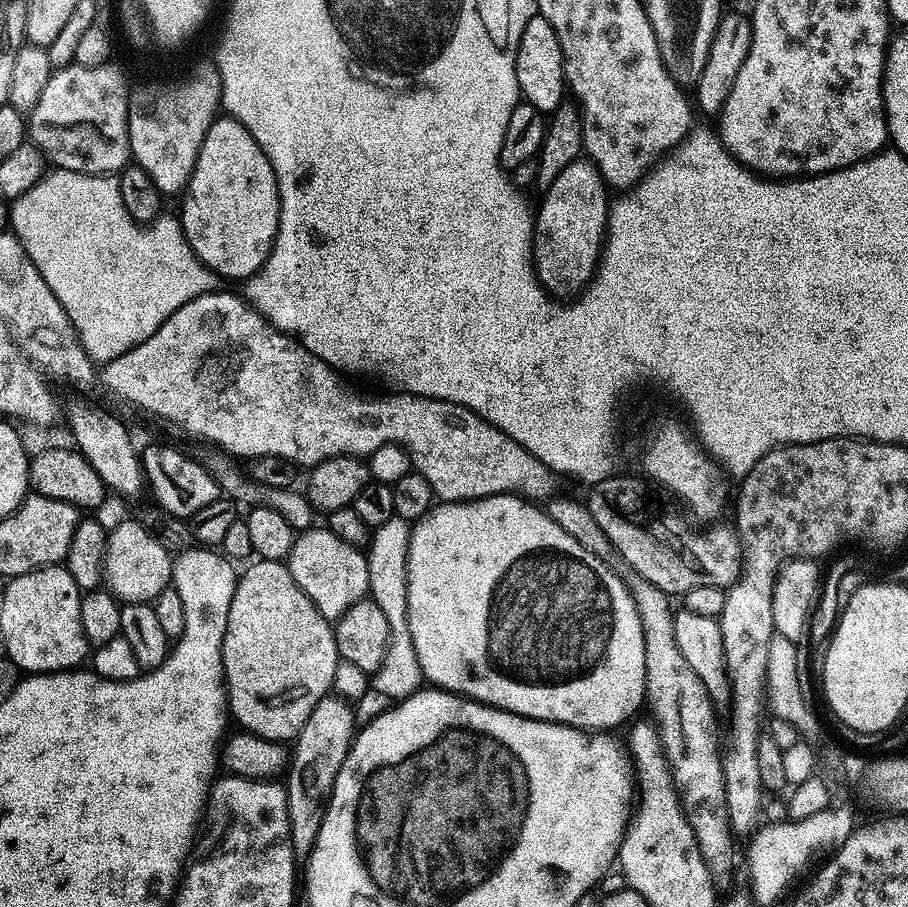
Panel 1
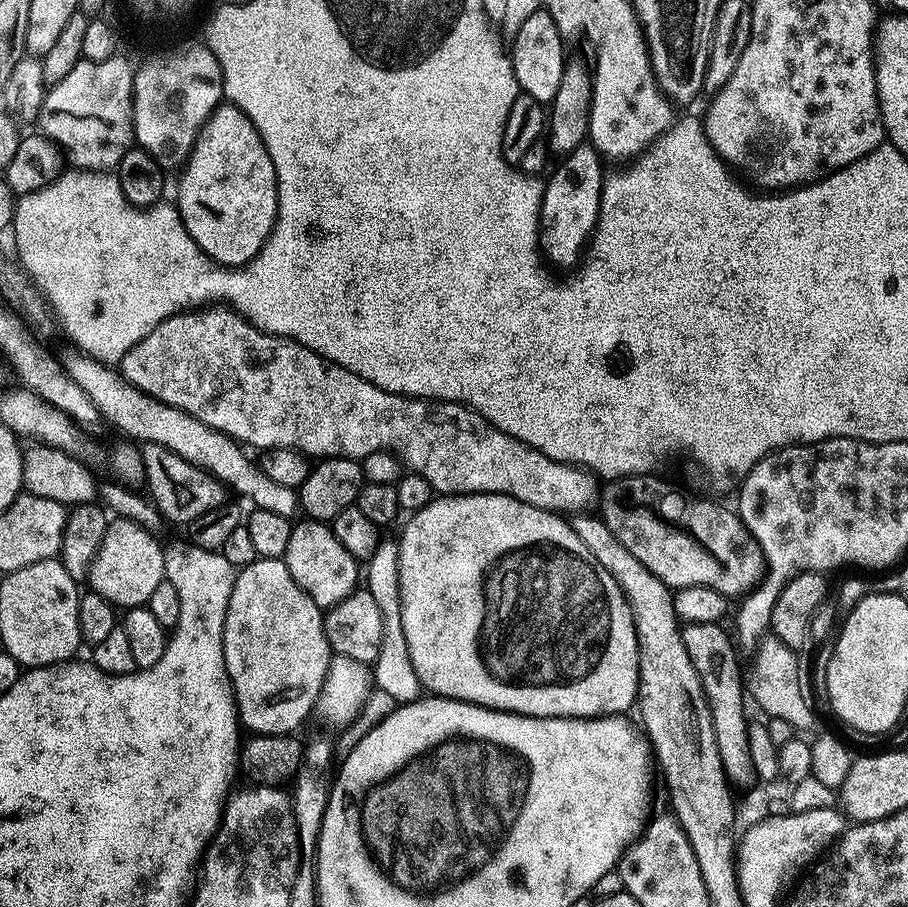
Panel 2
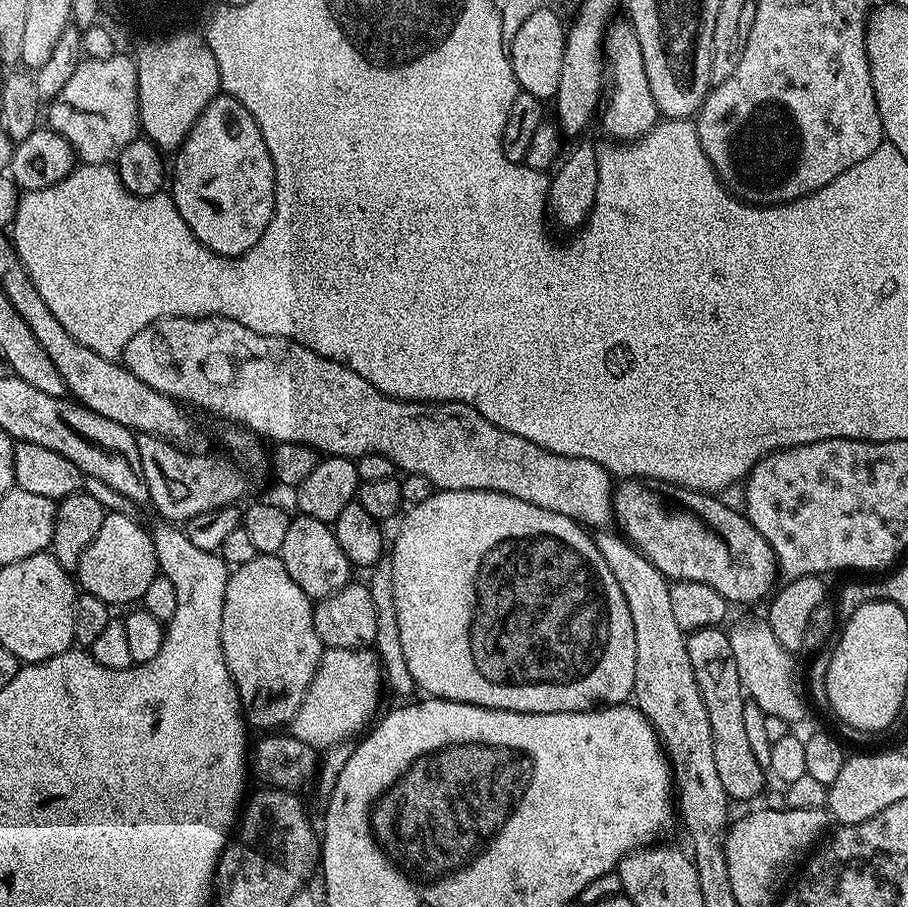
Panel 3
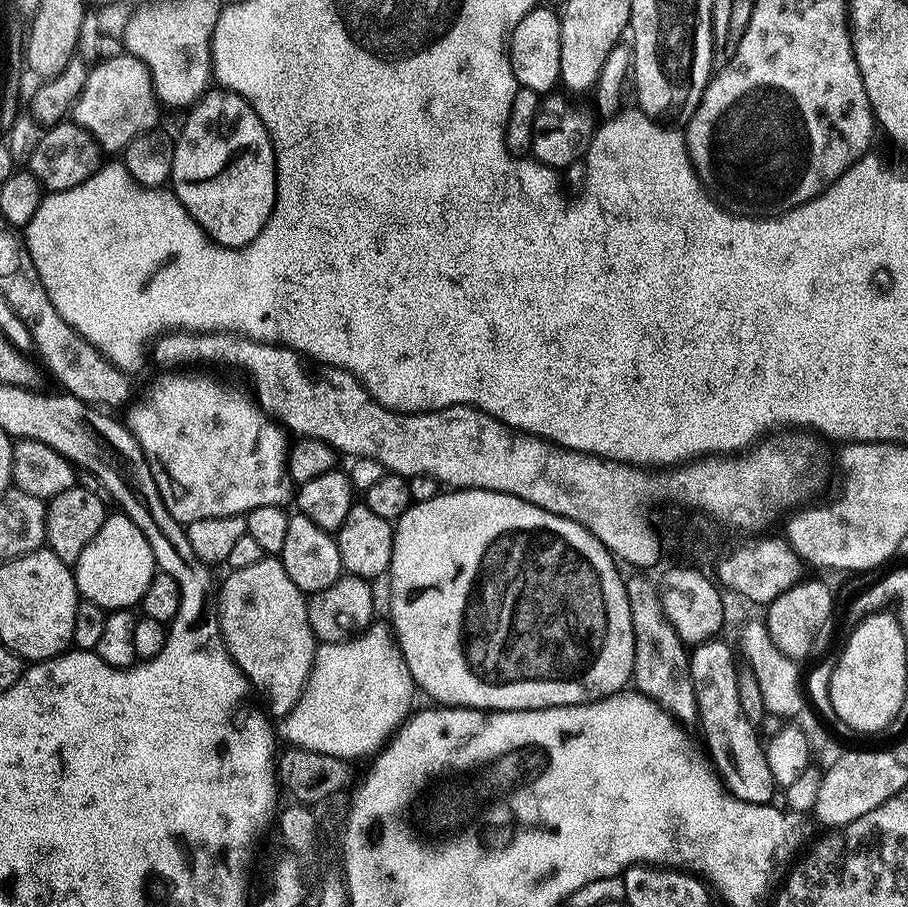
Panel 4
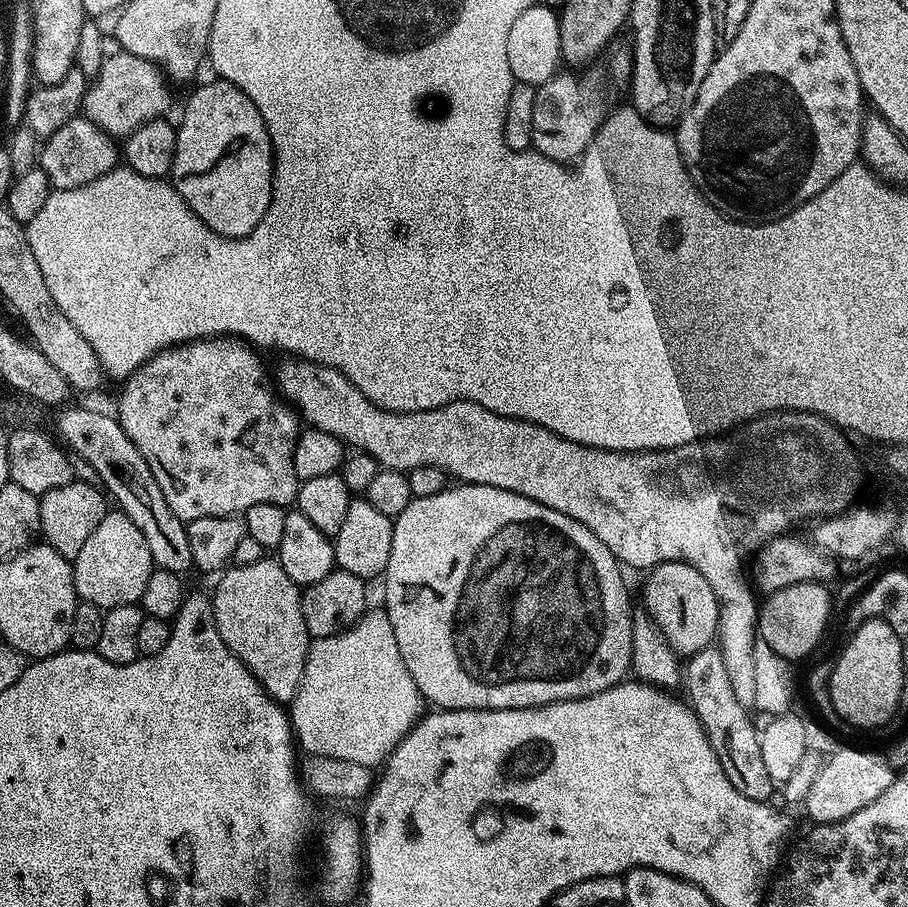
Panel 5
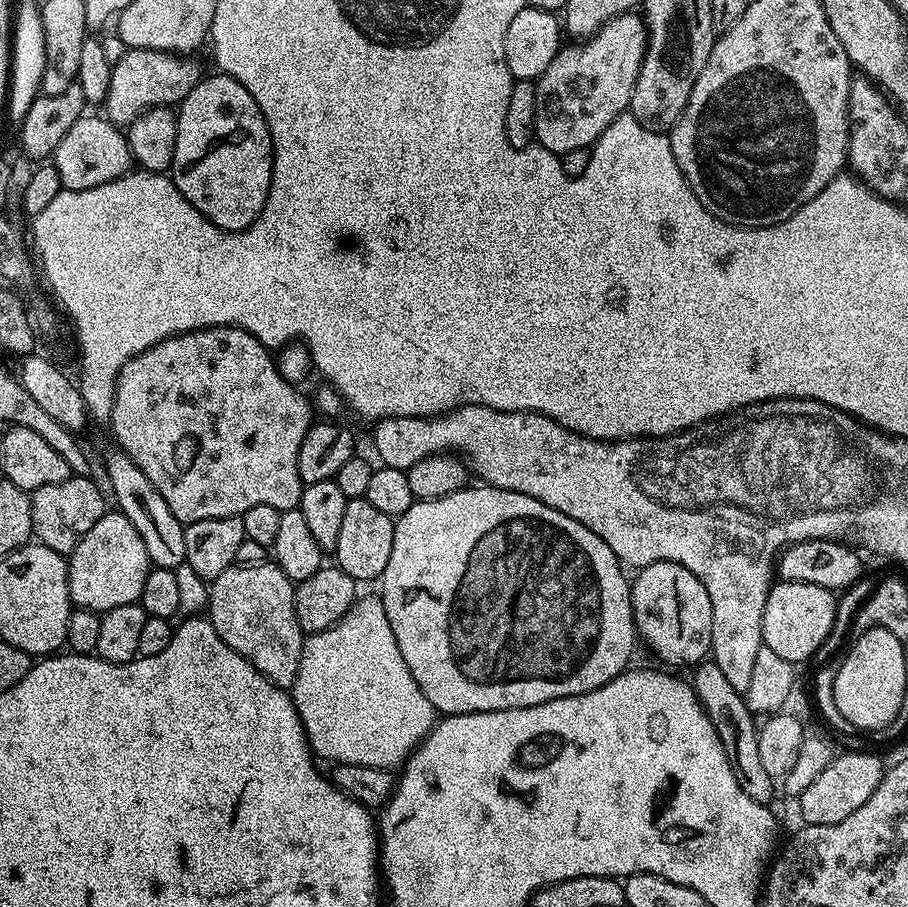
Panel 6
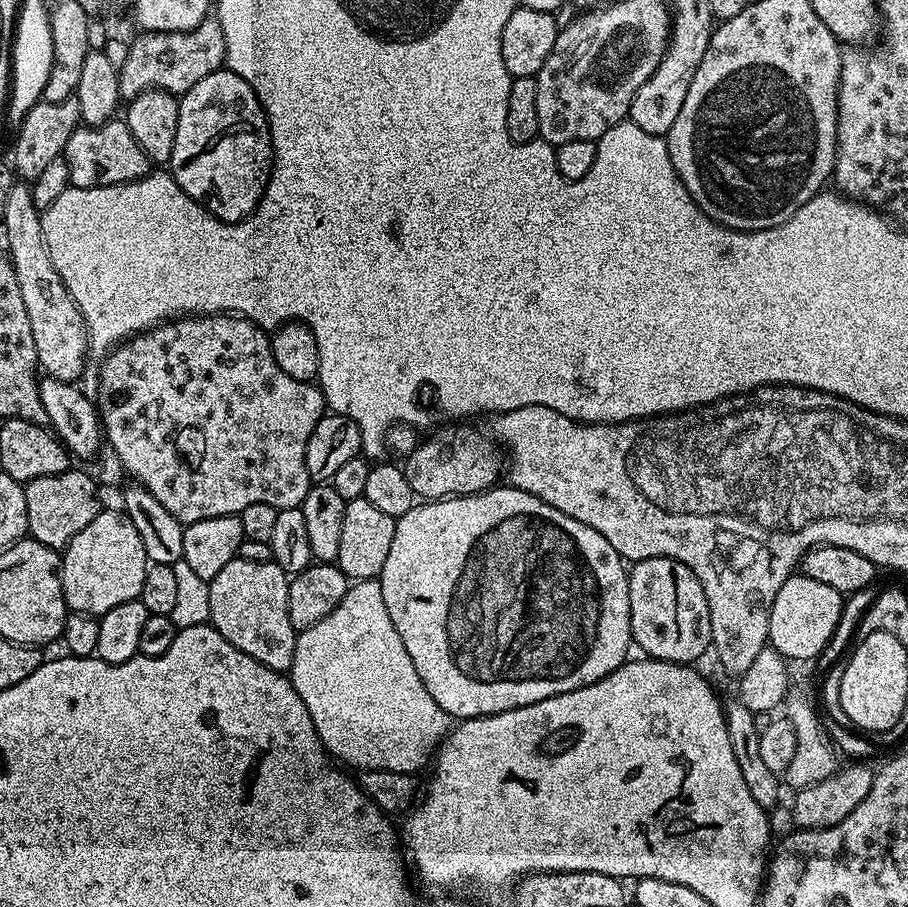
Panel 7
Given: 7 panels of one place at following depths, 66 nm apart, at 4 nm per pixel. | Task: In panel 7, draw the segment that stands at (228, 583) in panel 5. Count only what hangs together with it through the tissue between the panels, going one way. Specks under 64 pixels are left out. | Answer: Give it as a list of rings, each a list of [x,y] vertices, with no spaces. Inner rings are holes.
[[[235,559],[226,562],[219,574],[214,574],[212,580],[207,581],[210,594],[209,621],[212,627],[226,638],[242,654],[250,654],[254,662],[262,662],[270,670],[284,674],[292,667],[294,658],[294,646],[298,630],[290,622],[290,602],[288,601],[289,573],[273,564],[271,560],[266,562],[250,562],[249,560]]]

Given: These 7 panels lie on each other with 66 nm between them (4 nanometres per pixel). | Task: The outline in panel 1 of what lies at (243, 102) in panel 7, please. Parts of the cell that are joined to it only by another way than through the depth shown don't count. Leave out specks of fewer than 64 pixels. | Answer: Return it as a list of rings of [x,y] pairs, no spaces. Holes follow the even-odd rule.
[[[231,118],[220,119],[213,119],[206,130],[178,219],[192,253],[206,268],[217,277],[244,282],[259,272],[276,240],[280,191],[274,166],[250,130]]]

